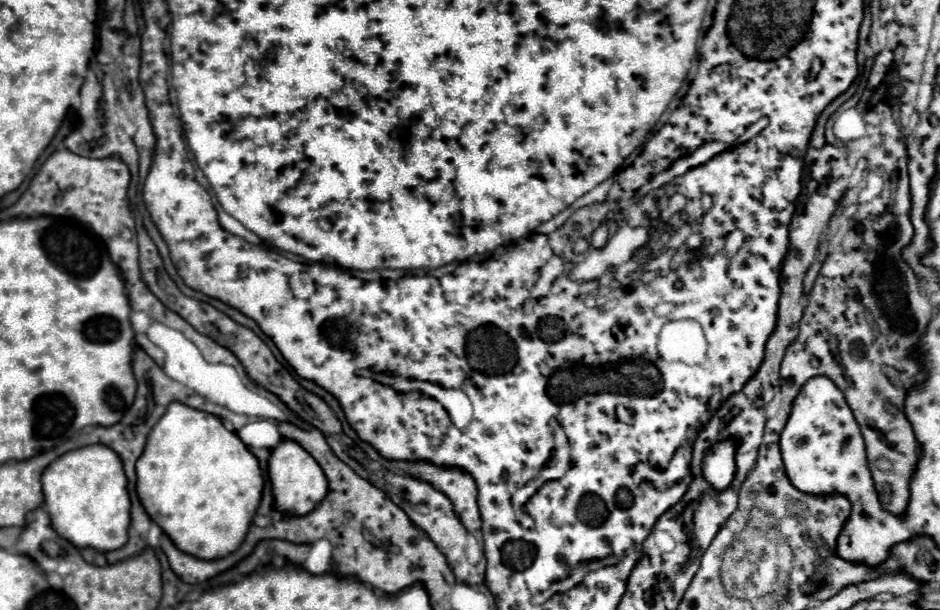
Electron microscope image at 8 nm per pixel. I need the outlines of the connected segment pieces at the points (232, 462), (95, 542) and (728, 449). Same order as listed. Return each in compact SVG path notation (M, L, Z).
M170 403L148 435L144 455L136 461L136 493L148 517L162 527L170 541L196 559L222 559L234 553L246 537L262 495L262 471L258 459L248 451L236 433L226 431L222 421L210 413Z
M88 445L64 453L46 467L42 475L42 491L42 509L50 515L56 533L72 545L112 551L128 541L130 497L122 461L112 449L104 445Z
M724 441L714 445L702 463L702 473L714 489L726 489L734 477L734 441Z

